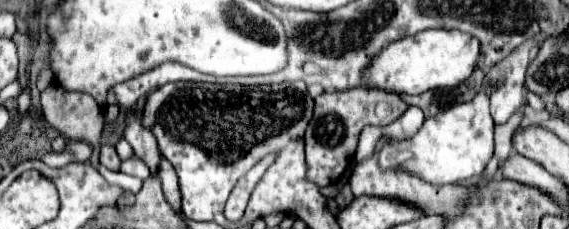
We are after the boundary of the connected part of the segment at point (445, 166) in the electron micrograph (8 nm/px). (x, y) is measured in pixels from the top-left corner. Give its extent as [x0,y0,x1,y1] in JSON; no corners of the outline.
[380,92,494,186]

